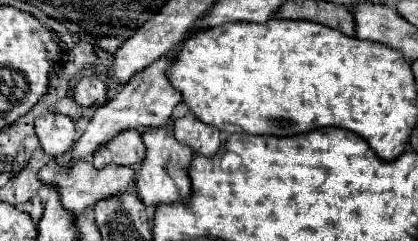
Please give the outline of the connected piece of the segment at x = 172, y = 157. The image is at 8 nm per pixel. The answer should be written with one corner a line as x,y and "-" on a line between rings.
149,129
141,133
147,155
137,171
137,191
145,205
157,207
159,203
175,203
175,201
187,201
191,193
191,181
187,177
187,165
193,159
191,147
185,147
183,143
177,143
173,133
167,129

